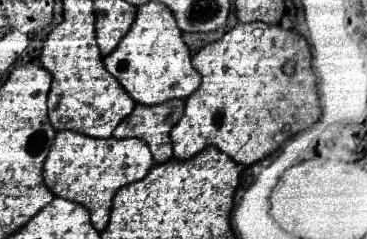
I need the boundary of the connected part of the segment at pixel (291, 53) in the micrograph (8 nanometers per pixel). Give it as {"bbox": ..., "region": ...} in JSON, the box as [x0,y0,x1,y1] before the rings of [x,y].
{"bbox":[170,24,320,166],"region":[[[238,24],[220,40],[200,48],[192,66],[200,72],[202,84],[186,98],[184,116],[170,132],[174,156],[186,160],[206,146],[218,146],[234,162],[250,166],[278,150],[282,140],[320,118],[316,76],[310,62],[306,38],[280,24]]]}

